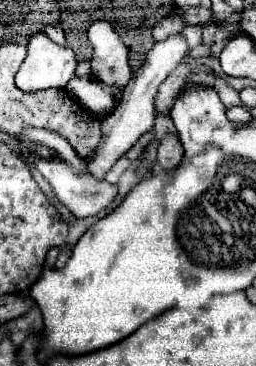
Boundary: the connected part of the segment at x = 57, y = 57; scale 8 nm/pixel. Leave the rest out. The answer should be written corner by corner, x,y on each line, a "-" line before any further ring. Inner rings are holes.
36,33
28,41
28,55
16,73
16,87
38,91
48,87
66,87
74,77
74,51
54,43
46,33

